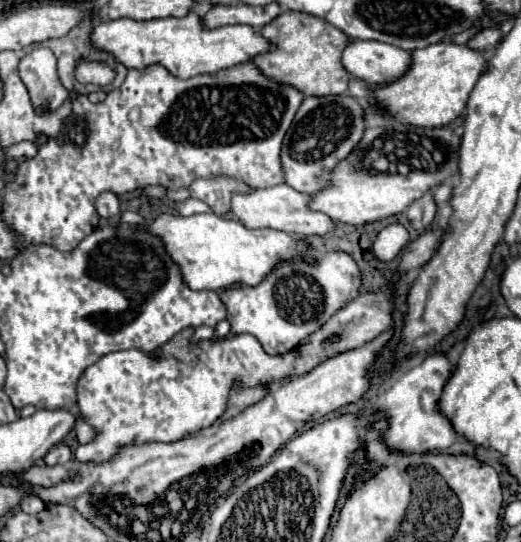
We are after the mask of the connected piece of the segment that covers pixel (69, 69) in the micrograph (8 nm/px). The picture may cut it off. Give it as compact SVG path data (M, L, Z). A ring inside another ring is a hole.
M84 21L80 23L78 27L74 27L70 33L66 33L64 37L60 39L48 39L46 43L36 43L32 47L48 47L54 51L56 59L58 59L58 75L60 79L66 79L66 89L68 91L76 91L76 93L92 93L92 91L98 91L100 87L98 85L82 85L78 83L76 79L76 65L80 61L102 61L104 65L108 65L116 77L110 85L104 87L104 91L112 91L116 87L122 85L124 77L126 77L126 69L114 61L114 57L110 53L104 53L104 51L92 51L90 49L90 41L88 41L88 35L90 35L90 29L92 29L92 23L90 21Z

